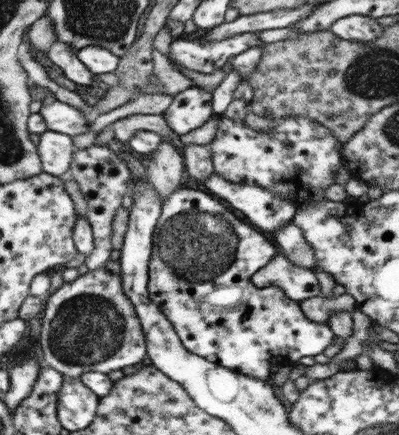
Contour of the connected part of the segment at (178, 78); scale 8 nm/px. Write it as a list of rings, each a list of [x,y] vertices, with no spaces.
[[[155,47],[151,51],[154,63],[154,75],[159,80],[159,84],[163,86],[162,93],[169,96],[177,96],[178,93],[193,87],[191,79],[187,78],[181,70],[175,68],[170,59],[163,53],[159,52]]]

